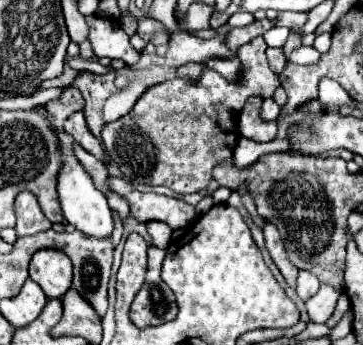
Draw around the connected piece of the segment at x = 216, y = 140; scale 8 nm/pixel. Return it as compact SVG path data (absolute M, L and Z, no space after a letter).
M261 36L243 44L237 58L243 64L243 76L235 82L223 80L219 72L203 66L197 80L173 78L149 88L135 104L131 116L109 122L101 138L109 158L121 168L123 176L141 184L163 184L177 194L203 192L213 168L233 158L237 146L237 116L249 96L273 96L279 78L271 72L265 58L265 40Z

